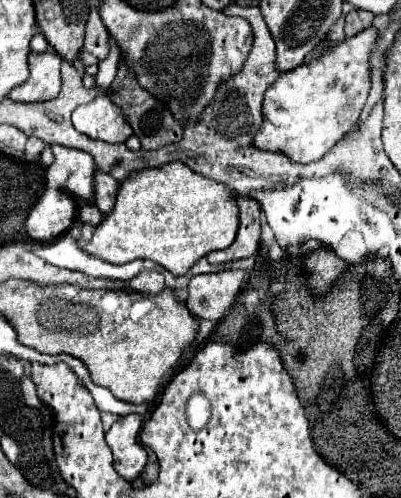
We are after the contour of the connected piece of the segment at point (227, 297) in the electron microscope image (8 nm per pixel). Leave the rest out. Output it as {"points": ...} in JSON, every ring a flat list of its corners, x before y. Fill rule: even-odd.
{"points":[[222,270,192,276,188,284,190,294,186,306,194,316,218,322,236,304,246,284,248,284,246,270]]}

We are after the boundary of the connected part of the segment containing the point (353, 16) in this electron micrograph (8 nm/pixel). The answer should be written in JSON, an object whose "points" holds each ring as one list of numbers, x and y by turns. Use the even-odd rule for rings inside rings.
{"points":[[352,10,346,14,346,36,356,36,358,32,366,30,374,20,374,14,366,12,366,10]]}

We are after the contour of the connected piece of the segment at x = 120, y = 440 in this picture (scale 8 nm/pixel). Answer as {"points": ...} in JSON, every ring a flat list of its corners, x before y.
{"points":[[128,414,106,432,106,442,114,454,114,470,128,482,140,478,148,460,148,454,140,442,140,428,142,416]]}

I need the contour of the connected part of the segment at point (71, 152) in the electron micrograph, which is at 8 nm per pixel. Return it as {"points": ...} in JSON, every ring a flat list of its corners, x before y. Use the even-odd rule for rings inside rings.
{"points":[[52,144,54,162,46,168,46,184,50,188,74,194,80,200,94,200,92,194,92,178,96,174,96,166,90,154,84,150]]}

